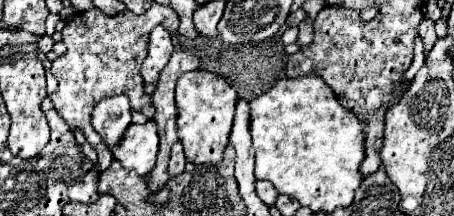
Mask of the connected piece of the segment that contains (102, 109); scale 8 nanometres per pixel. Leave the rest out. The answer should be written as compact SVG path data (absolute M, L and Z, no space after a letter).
M110 96L100 100L92 110L92 126L102 140L112 148L120 142L122 134L130 126L130 104L126 96Z

